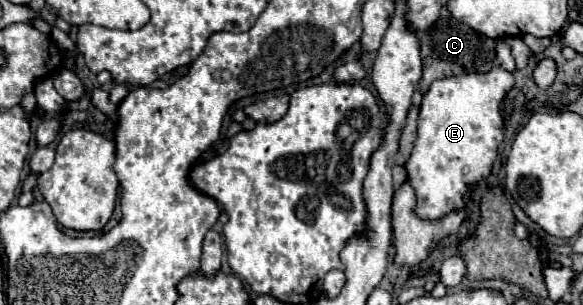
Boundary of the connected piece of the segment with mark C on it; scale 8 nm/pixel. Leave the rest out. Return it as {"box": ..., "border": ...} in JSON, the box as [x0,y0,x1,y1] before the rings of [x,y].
{"box":[419,18,495,92],"border":[[[439,18],[425,34],[421,34],[421,58],[423,58],[423,78],[419,90],[427,92],[433,80],[457,76],[465,72],[489,72],[495,64],[495,40],[477,34],[473,28],[453,20]]]}

